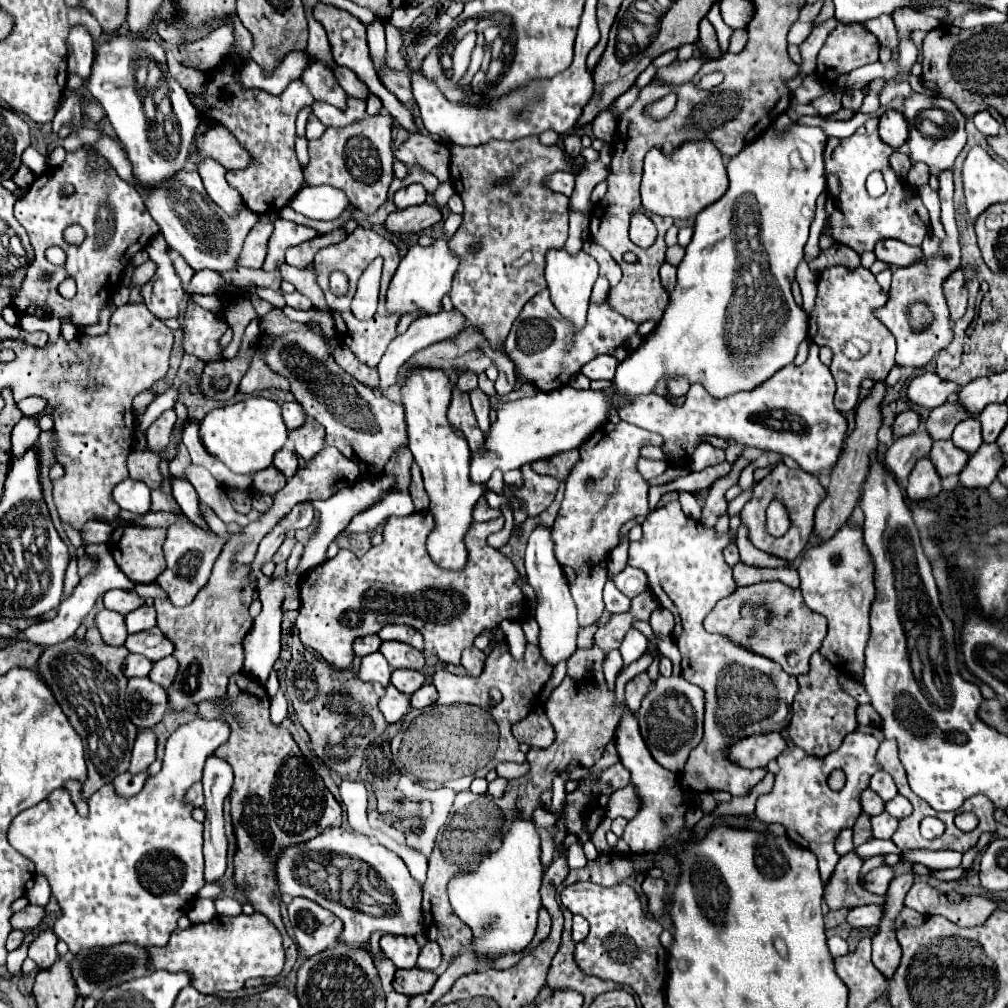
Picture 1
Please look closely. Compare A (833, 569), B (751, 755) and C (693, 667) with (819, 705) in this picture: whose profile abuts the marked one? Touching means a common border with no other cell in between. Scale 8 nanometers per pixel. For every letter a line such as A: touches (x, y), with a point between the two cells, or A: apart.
A: touches (830, 662)
B: touches (787, 739)
C: touches (791, 704)

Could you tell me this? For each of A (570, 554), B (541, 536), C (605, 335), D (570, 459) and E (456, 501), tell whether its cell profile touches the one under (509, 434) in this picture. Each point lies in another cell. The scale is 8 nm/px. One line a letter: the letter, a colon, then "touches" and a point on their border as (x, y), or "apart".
A: touches (592, 433)
B: apart
C: touches (554, 389)
D: touches (554, 454)
E: touches (468, 472)

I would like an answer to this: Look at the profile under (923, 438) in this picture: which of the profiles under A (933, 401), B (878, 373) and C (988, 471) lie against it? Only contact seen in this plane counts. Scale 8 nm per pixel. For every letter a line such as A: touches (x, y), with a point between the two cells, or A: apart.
A: apart
B: apart
C: apart

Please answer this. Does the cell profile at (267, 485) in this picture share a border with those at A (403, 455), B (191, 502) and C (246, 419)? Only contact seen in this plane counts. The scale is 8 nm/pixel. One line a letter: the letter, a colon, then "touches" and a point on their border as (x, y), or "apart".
A: apart
B: apart
C: touches (262, 470)

